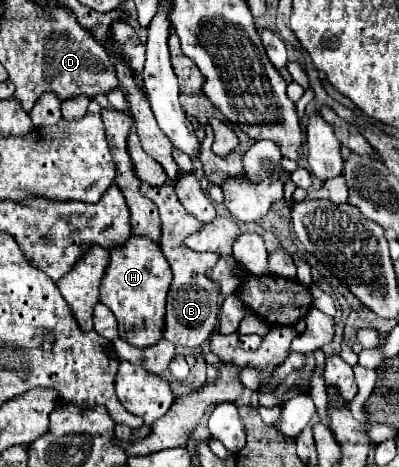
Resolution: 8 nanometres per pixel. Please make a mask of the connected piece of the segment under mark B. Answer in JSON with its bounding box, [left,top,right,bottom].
[142,184,220,348]

